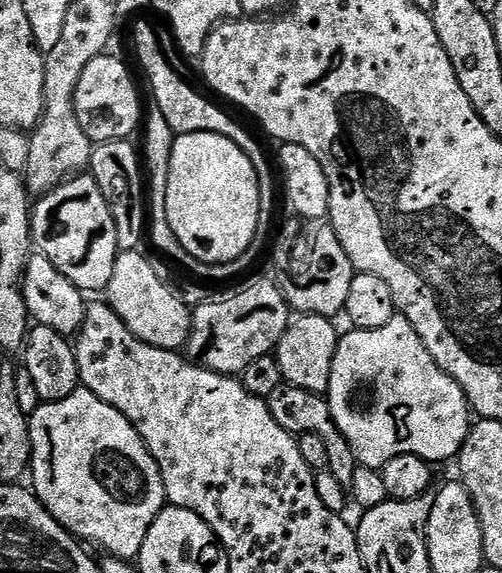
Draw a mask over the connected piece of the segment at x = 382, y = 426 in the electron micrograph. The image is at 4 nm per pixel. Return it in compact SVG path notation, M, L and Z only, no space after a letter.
M403 317L394 318L392 323L379 329L349 329L346 335L344 332L338 338L327 398L335 423L339 425L362 467L380 469L387 465L387 461L404 455L418 455L434 465L440 465L444 459L456 460L464 449L465 442L469 440L469 398L460 385L431 357L411 321Z

